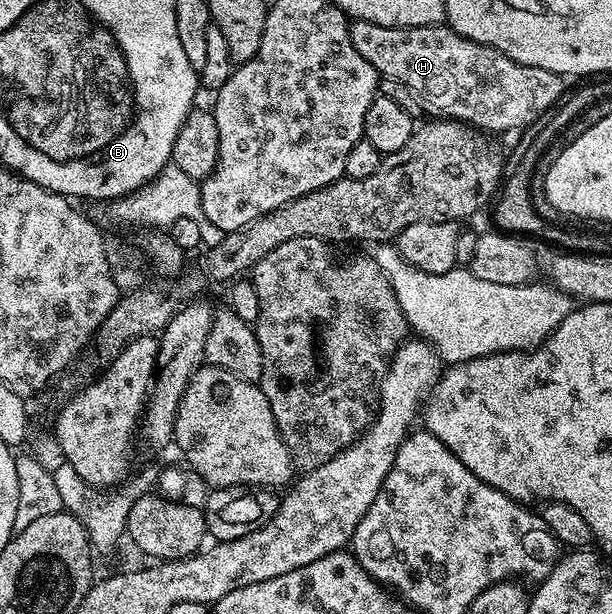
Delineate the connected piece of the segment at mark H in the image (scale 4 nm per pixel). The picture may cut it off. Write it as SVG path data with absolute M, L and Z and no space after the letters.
M354 19L350 23L349 35L355 50L375 68L378 75L399 80L411 88L426 113L441 112L443 114L440 115L448 119L470 124L483 132L507 132L525 128L541 116L543 118L564 95L565 80L562 75L543 68L532 68L531 65L521 65L497 49L467 40L447 24L399 27Z

